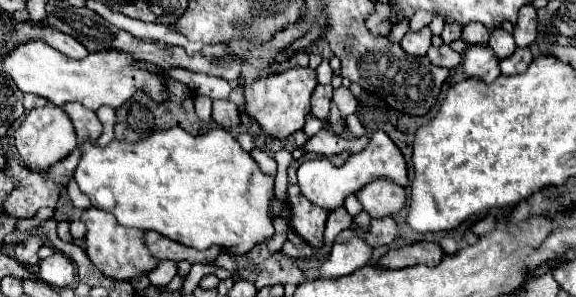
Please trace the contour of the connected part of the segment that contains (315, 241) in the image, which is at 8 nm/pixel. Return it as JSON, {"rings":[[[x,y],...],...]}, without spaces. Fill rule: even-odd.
{"rings":[[[291,163],[291,167],[289,167],[289,187],[287,187],[287,201],[291,205],[291,209],[289,209],[291,227],[305,243],[309,243],[311,247],[321,247],[323,245],[325,221],[329,217],[329,211],[309,203],[299,193],[297,179],[295,179],[295,169],[297,169],[297,163]]]}

